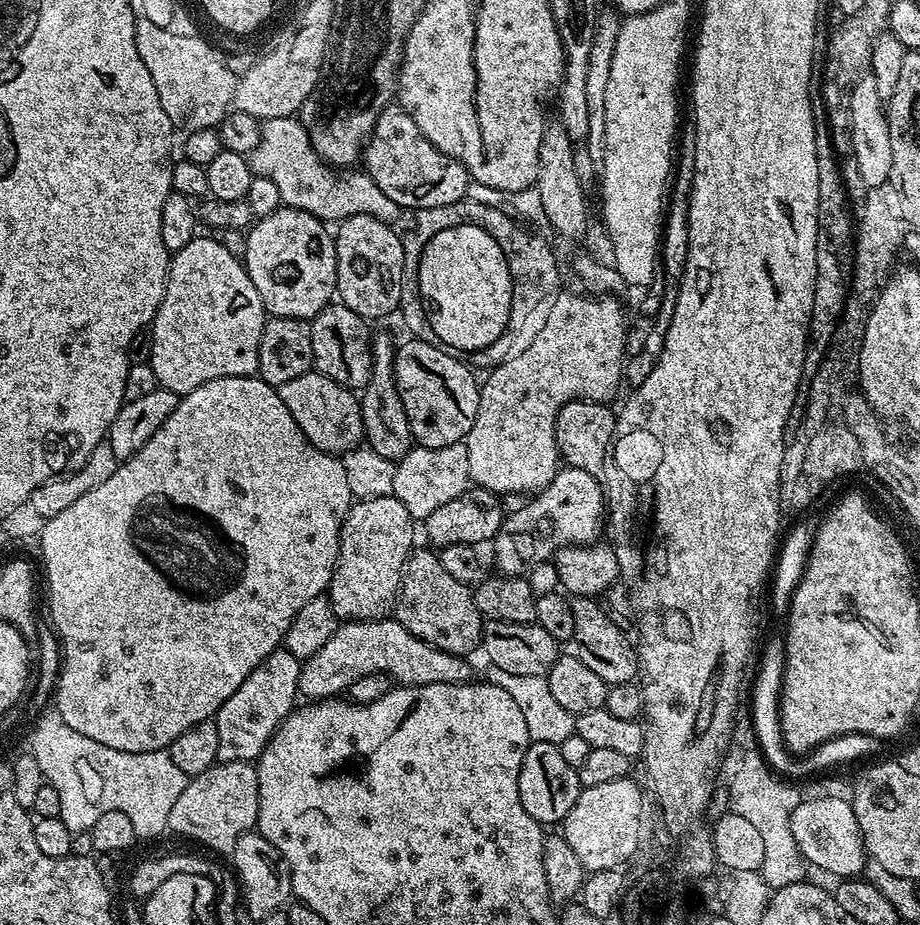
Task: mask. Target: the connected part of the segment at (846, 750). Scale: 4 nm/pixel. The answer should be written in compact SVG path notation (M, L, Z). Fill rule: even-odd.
M784 636L770 637L764 644L762 650L759 649L757 655L756 677L753 680L752 695L750 697L750 707L752 709L752 726L758 740L759 751L764 755L767 765L779 775L804 776L818 770L840 766L848 762L854 762L860 758L866 758L880 753L885 741L879 736L867 736L861 732L850 735L836 736L834 739L822 743L810 753L796 757L784 746L784 735L781 733L779 717L779 703L781 686L784 682L785 666L785 642Z

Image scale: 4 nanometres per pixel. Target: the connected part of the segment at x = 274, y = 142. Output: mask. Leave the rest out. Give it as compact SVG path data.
M283 116L261 123L258 146L254 146L250 154L250 163L255 175L270 178L270 182L278 186L278 194L282 194L287 207L306 210L319 220L339 222L347 216L366 214L392 222L396 215L401 215L400 207L382 194L382 190L378 190L376 183L363 171L344 170L339 176L333 165L321 160L296 116Z

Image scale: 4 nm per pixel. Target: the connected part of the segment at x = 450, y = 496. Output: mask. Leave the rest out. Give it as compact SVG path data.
M461 442L441 448L421 448L413 446L403 458L395 461L394 490L392 495L410 510L413 521L422 522L438 506L454 502L470 487L470 458L466 458L466 446Z

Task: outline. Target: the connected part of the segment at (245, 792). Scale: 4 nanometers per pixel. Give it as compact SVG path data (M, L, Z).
M239 760L238 762L215 763L211 768L207 768L202 774L191 777L188 784L178 794L174 807L168 811L167 831L177 832L180 836L185 836L188 840L197 840L200 844L205 844L208 848L213 848L216 852L231 853L234 842L242 834L253 831L258 818L258 806L260 805L260 795L258 794L258 774L255 763Z

